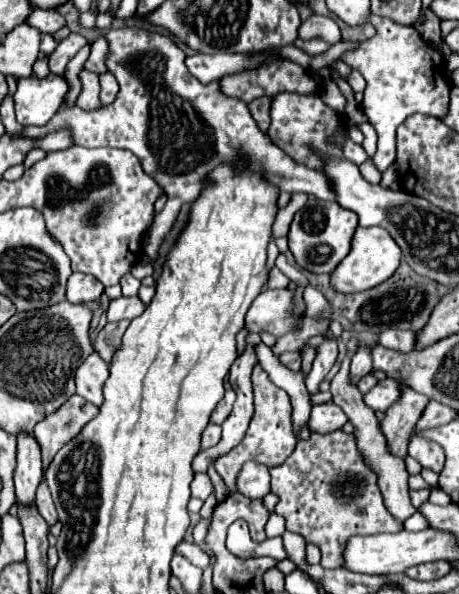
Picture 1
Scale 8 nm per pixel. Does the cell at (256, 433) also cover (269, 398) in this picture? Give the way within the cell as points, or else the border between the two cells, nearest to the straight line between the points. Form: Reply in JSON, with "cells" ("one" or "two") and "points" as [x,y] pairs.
{"cells":"one","points":[[263,416]]}

